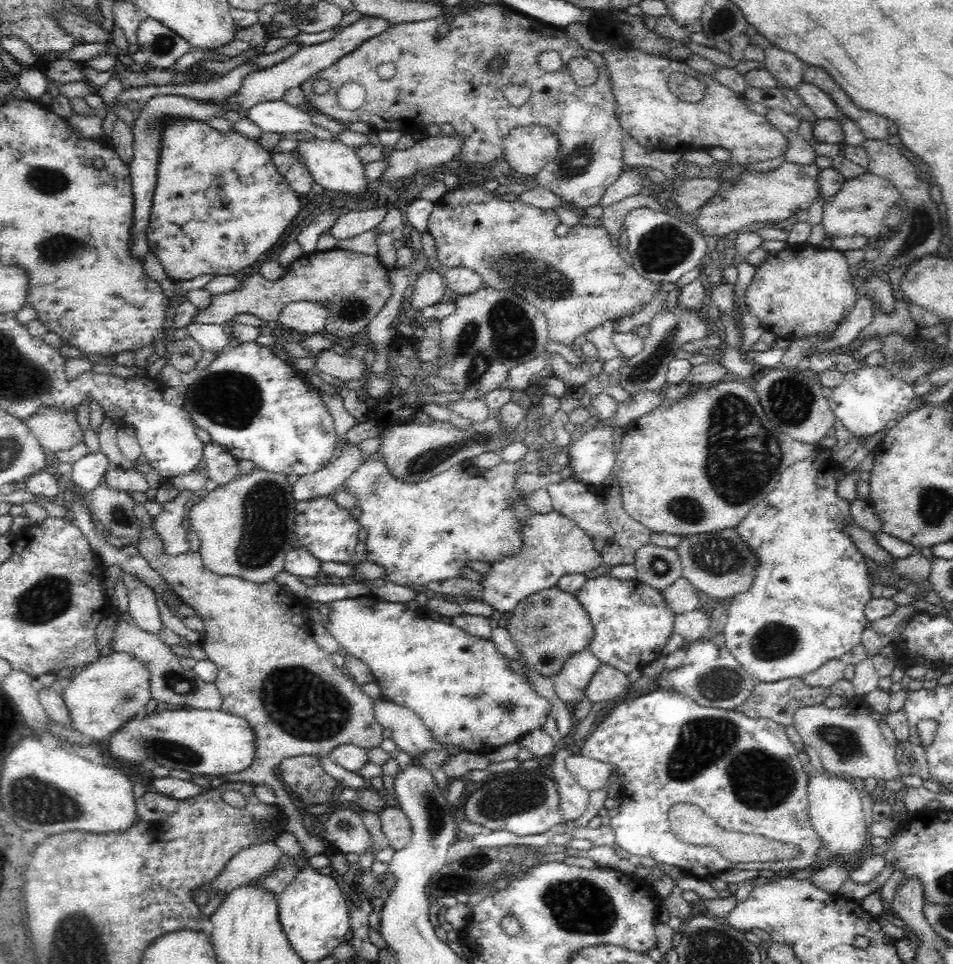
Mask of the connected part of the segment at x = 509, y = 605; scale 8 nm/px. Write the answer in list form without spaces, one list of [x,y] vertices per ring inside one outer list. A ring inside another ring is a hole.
[[[552,511],[534,513],[521,528],[523,547],[518,556],[491,564],[490,572],[483,576],[483,601],[498,612],[514,612],[523,599],[554,587],[566,574],[585,574],[603,565],[601,554],[592,545],[592,537],[576,527],[568,517]]]

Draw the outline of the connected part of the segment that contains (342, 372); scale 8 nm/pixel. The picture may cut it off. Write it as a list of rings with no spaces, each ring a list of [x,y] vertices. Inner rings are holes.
[[[332,349],[317,354],[310,352],[306,358],[315,360],[314,368],[316,371],[330,374],[330,376],[340,380],[360,380],[364,376],[364,370],[366,370],[366,364],[363,361],[360,362],[360,360],[346,355],[338,355]]]

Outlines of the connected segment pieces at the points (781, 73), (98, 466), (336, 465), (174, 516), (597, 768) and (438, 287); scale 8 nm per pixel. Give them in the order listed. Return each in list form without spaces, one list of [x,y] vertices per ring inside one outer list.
[[[774,45],[765,49],[765,60],[762,62],[776,81],[780,84],[794,89],[803,82],[802,67],[803,62],[794,54],[782,51]]]
[[[102,451],[87,453],[72,464],[71,480],[87,496],[102,483],[102,474],[108,470],[108,459]]]
[[[345,445],[342,454],[334,462],[329,462],[312,474],[299,477],[292,485],[293,498],[299,502],[332,495],[360,462],[362,451],[358,451],[354,445]]]
[[[178,490],[172,500],[163,504],[158,512],[154,512],[156,535],[158,539],[162,539],[162,551],[171,558],[190,551],[186,537],[188,530],[182,525],[182,520],[187,516],[184,514],[185,506],[192,493],[190,490]]]
[[[574,753],[566,758],[565,766],[576,783],[589,794],[606,789],[612,768],[604,762],[591,760]]]
[[[424,270],[418,275],[414,286],[414,295],[411,297],[413,310],[420,311],[423,307],[441,302],[447,285],[440,270]]]

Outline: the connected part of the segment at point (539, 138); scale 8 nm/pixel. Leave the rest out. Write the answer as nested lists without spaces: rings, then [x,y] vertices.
[[[542,126],[512,129],[502,144],[503,160],[510,164],[521,179],[538,174],[551,160],[560,154],[556,135]]]

